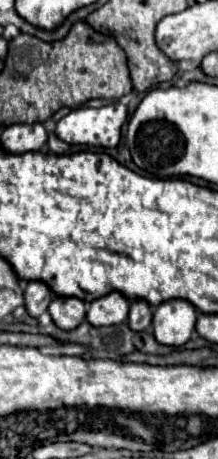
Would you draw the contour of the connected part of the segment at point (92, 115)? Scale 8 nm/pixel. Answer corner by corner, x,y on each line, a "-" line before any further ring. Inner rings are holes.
120,101
102,107
72,109
56,123
56,135
70,145
116,147
126,117
128,109

